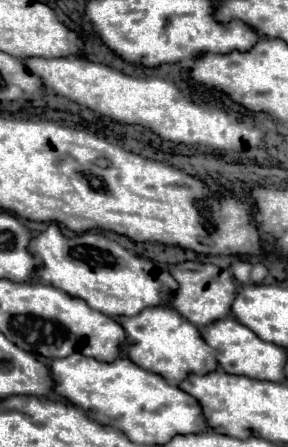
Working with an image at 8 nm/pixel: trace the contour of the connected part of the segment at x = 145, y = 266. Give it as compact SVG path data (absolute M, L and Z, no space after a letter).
M50 224L44 232L30 238L28 252L42 260L42 266L34 270L40 282L84 300L92 310L110 318L136 316L148 306L164 304L170 292L176 290L176 280L168 272L158 270L154 262L136 256L98 232L84 232L68 238L58 224Z

